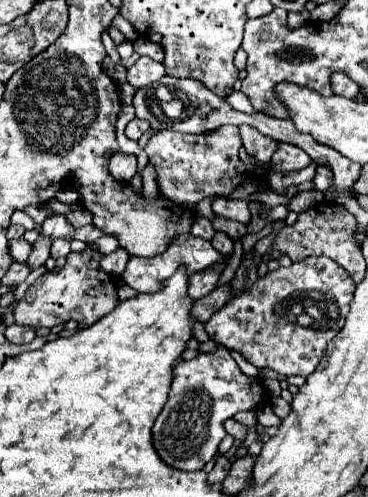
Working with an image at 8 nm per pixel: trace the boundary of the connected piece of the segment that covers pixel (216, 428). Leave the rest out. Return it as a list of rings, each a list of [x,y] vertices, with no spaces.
[[[217,350],[215,356],[199,354],[195,360],[183,360],[175,366],[169,400],[153,426],[157,454],[177,470],[201,470],[217,454],[217,446],[225,438],[225,420],[241,410],[257,410],[267,402],[269,394],[261,380],[245,376],[229,350]]]

